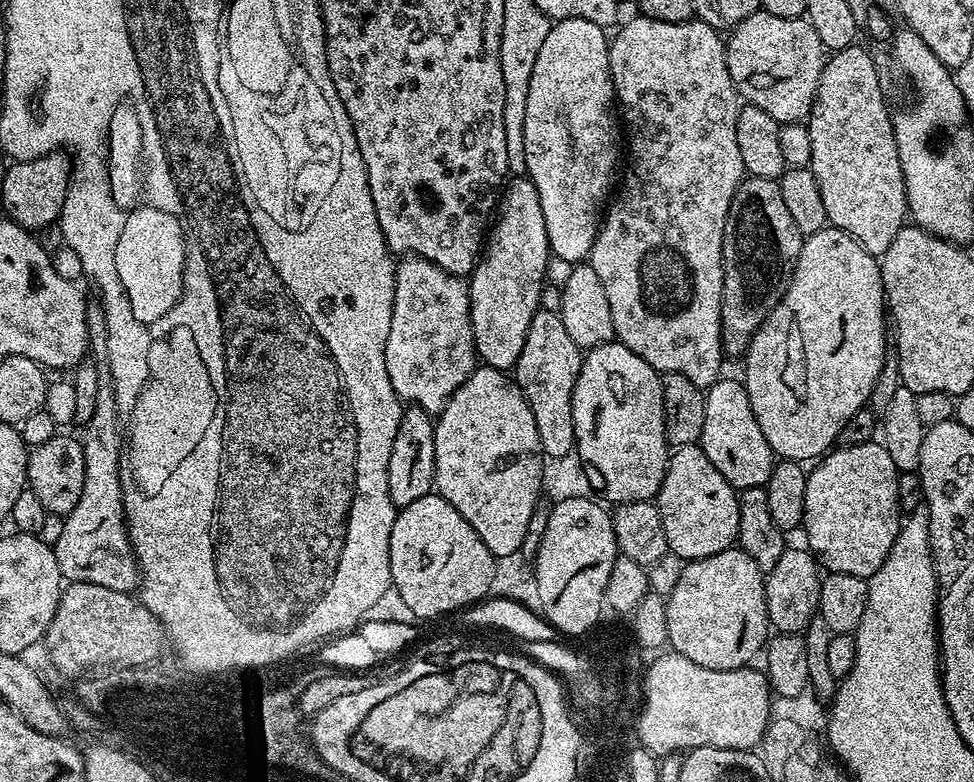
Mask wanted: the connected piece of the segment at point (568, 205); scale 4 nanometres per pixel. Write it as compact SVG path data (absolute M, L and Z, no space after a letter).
M566 18L553 23L550 34L546 34L546 42L542 42L542 50L538 50L538 59L534 62L534 70L530 74L530 94L526 94L526 126L524 141L526 142L526 175L534 182L538 190L538 202L542 202L542 218L546 222L546 238L548 251L553 257L571 262L584 262L592 255L592 247L596 236L600 233L602 217L609 203L608 191L612 188L612 179L617 179L618 169L622 164L622 124L614 107L616 92L612 89L610 74L610 58L608 57L609 37L605 29L599 28L594 22L586 22L586 18Z

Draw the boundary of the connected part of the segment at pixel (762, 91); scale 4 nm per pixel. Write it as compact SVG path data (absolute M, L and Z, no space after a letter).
M763 10L750 14L750 18L746 18L741 24L731 29L730 35L726 40L726 62L730 70L730 78L734 82L737 93L741 101L758 106L762 110L766 110L766 114L770 114L770 118L774 118L776 123L783 126L785 124L799 124L812 111L812 100L816 97L816 87L818 86L818 78L824 69L826 59L826 49L824 43L818 38L818 34L814 30L814 26L809 24L807 19L801 18L774 18L774 14L766 14Z

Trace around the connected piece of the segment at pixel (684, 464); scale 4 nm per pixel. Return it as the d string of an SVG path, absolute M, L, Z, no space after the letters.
M699 443L681 444L669 455L668 469L654 503L660 511L668 550L686 562L710 558L737 543L740 513L737 489L718 474Z

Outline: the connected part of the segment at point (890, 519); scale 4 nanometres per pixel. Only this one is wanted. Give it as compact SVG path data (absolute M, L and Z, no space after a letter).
M880 442L849 448L837 447L829 451L816 466L816 469L808 472L806 482L806 510L802 533L808 539L807 547L828 572L871 578L878 566L886 562L890 546L894 546L894 538L898 538L902 519L898 494L900 473L896 471L894 462L890 462L890 454Z

